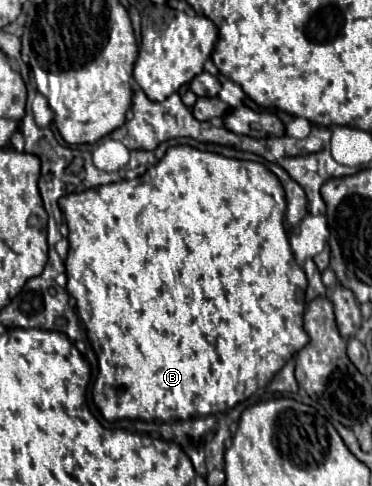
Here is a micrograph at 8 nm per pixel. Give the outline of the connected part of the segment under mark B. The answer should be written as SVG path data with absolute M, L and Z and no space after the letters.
M172 146L162 160L150 166L142 176L134 180L122 180L98 188L88 188L78 194L66 194L60 198L60 210L68 224L68 258L66 276L68 292L76 298L76 308L86 324L88 338L98 356L98 378L92 388L94 404L106 420L186 420L194 416L210 416L224 412L238 402L250 398L258 388L264 388L276 372L308 344L308 334L302 328L306 308L306 274L298 266L284 230L286 198L280 180L262 164L234 160L212 152L202 152L192 146Z

